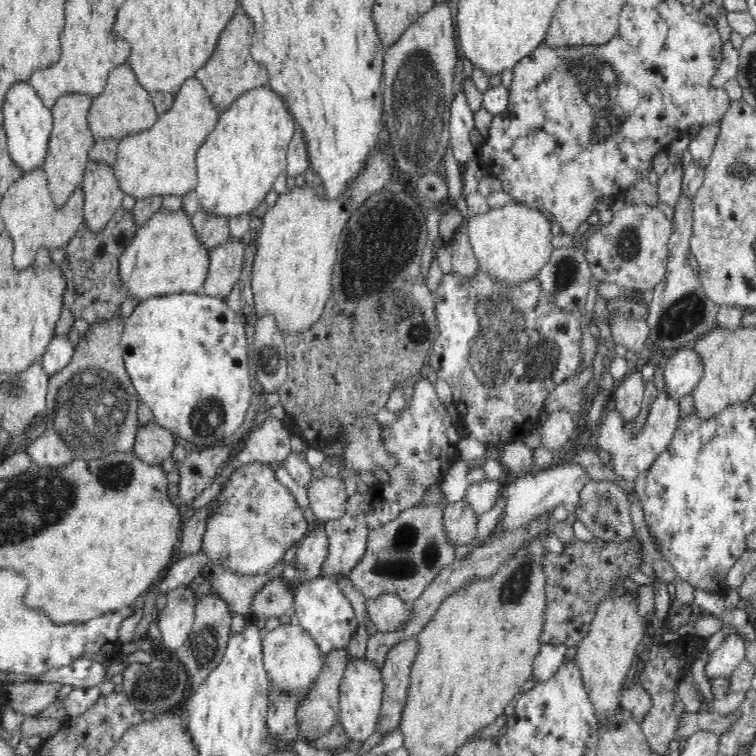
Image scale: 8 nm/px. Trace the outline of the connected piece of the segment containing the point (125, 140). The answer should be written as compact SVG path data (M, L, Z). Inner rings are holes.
M196 77L182 82L168 112L158 115L148 130L135 131L119 139L113 168L122 192L136 201L152 196L188 194L197 184L198 148L214 130L219 113L205 86Z

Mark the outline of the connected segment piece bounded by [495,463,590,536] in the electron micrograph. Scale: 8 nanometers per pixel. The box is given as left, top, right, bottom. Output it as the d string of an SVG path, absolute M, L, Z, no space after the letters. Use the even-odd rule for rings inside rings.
M572 463L537 470L533 474L526 474L524 477L515 479L503 490L506 496L504 516L500 517L500 524L497 525L495 534L505 536L504 532L512 532L518 526L526 526L528 522L533 522L534 518L544 515L558 505L571 509L580 500L580 491L588 480L590 479L586 471L580 465Z

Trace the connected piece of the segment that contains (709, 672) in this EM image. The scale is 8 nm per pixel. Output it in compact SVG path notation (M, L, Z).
M732 630L732 633L727 635L711 653L703 671L708 680L710 678L720 678L723 675L731 675L744 658L744 635Z

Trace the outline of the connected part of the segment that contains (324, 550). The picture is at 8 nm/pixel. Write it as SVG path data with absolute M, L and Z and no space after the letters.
M312 528L297 544L293 560L285 566L280 577L287 581L304 582L320 575L329 551L329 540L324 528Z

